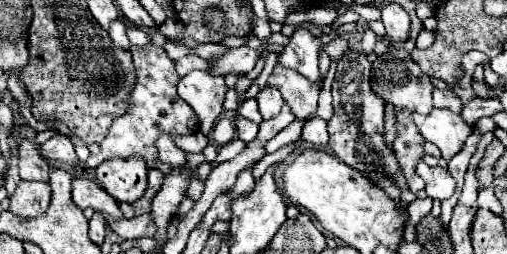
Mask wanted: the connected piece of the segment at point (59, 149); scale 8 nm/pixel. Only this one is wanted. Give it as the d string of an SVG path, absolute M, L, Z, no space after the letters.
M53 135L51 139L47 139L39 147L39 153L41 153L43 159L49 159L49 161L63 161L63 163L69 163L69 165L79 163L75 149L73 149L73 143L65 135Z

